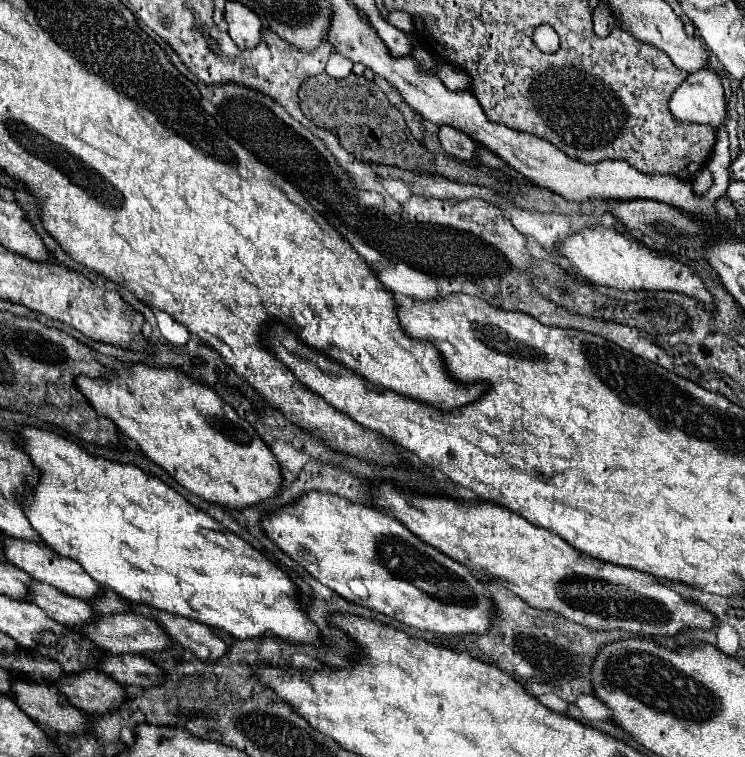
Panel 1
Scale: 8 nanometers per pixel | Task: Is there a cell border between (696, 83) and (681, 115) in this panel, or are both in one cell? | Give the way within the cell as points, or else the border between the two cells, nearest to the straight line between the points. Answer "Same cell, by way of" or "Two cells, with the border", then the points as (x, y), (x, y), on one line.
Same cell, by way of (686, 98)

